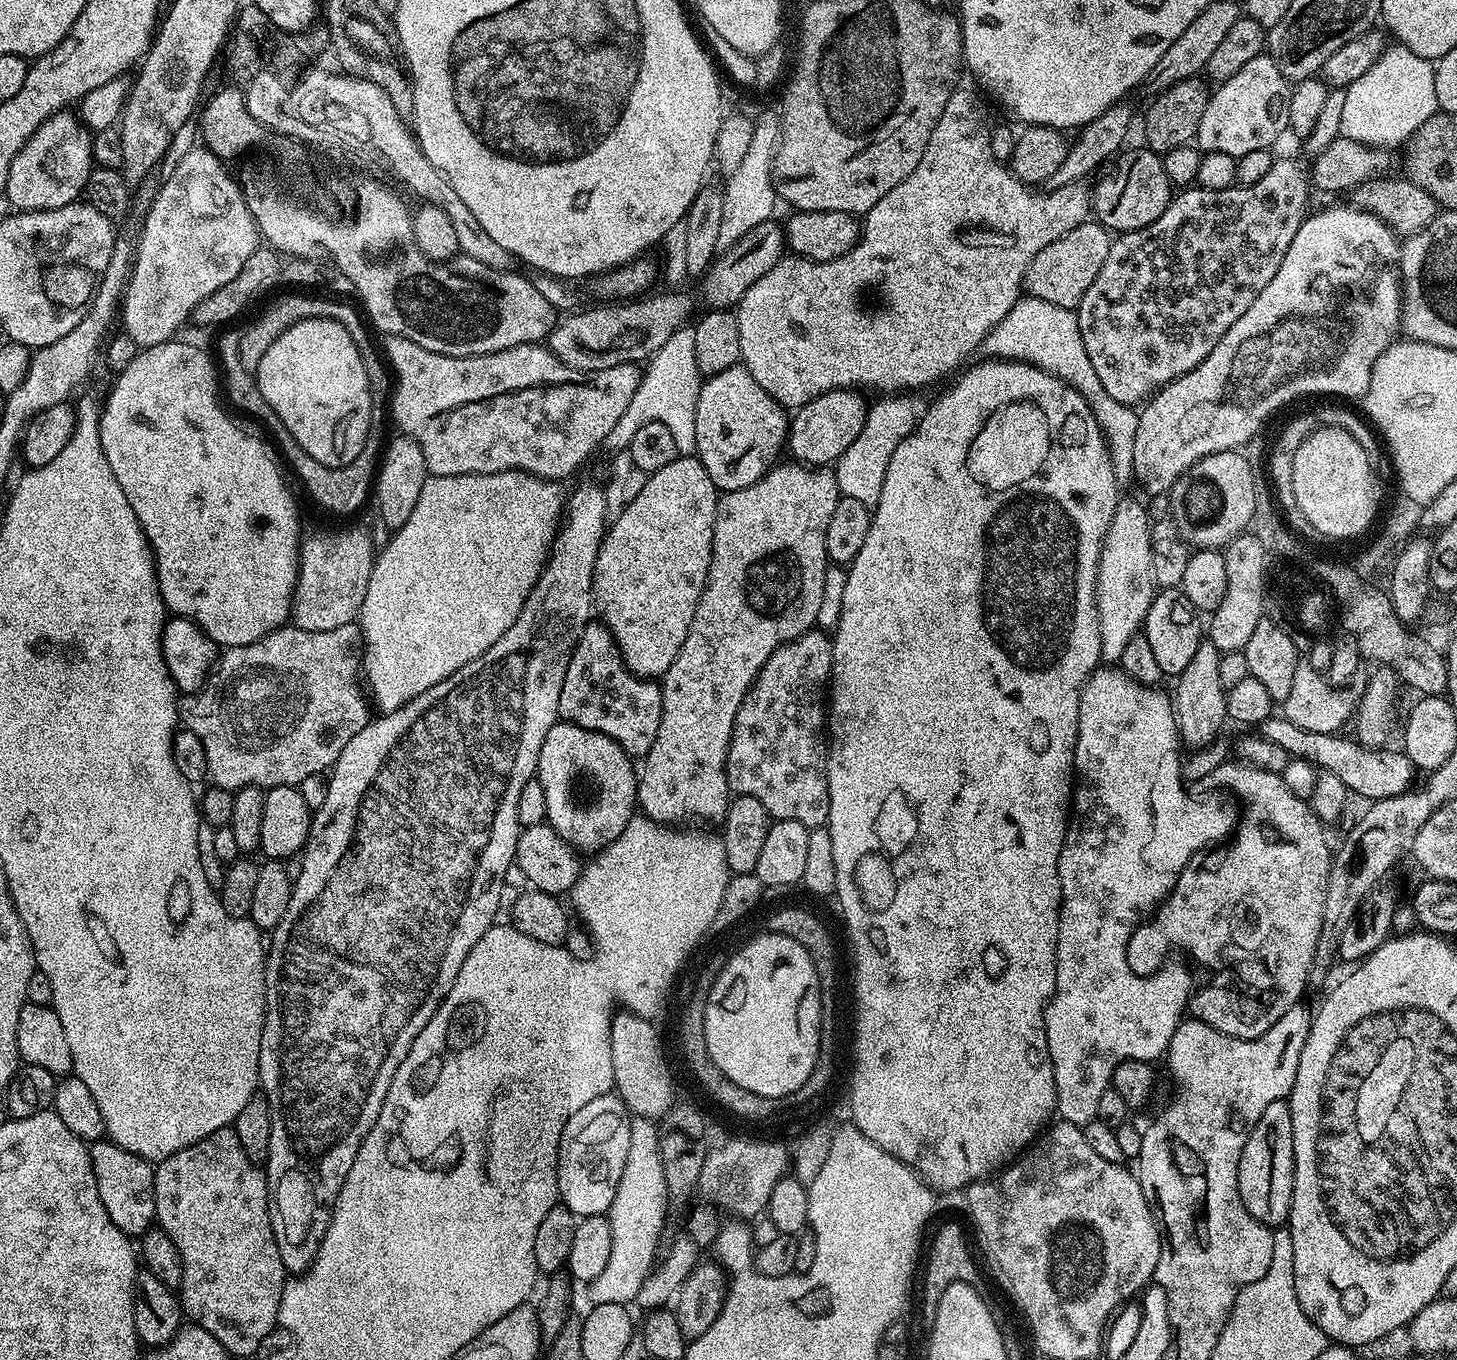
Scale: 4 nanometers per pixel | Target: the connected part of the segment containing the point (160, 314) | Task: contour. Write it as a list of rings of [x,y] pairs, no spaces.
[[[197,146],[178,162],[174,174],[163,177],[164,185],[152,200],[148,216],[143,217],[144,229],[140,232],[140,247],[136,249],[136,263],[122,301],[123,331],[140,348],[164,344],[177,335],[187,320],[193,319],[197,306],[214,290],[222,290],[226,282],[238,278],[238,270],[246,266],[246,258],[261,247],[262,237],[256,227],[256,219],[244,201],[237,177],[228,173],[221,157],[215,156],[207,146]]]

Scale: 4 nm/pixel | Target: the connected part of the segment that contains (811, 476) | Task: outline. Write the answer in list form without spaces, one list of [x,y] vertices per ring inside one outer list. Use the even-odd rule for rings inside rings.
[[[799,462],[777,463],[758,482],[736,492],[723,493],[716,502],[714,518],[714,538],[712,539],[712,561],[708,571],[708,584],[700,595],[696,613],[692,619],[690,630],[686,634],[686,642],[682,642],[682,650],[678,650],[678,658],[662,677],[662,722],[658,726],[658,738],[654,738],[654,746],[650,746],[647,756],[643,757],[636,781],[636,803],[639,811],[661,826],[684,826],[687,820],[719,821],[728,813],[730,789],[726,778],[726,754],[730,746],[730,738],[734,730],[734,718],[752,688],[756,675],[762,666],[786,642],[798,638],[804,632],[813,631],[817,627],[818,609],[822,607],[822,586],[826,582],[826,570],[830,567],[826,550],[826,530],[830,526],[830,514],[834,514],[834,506],[840,501],[840,487],[836,481],[835,471],[828,466],[805,466]]]

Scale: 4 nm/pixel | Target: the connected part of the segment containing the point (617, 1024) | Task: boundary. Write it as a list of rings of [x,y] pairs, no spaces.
[[[620,1010],[612,1017],[612,1065],[614,1088],[624,1107],[632,1116],[663,1117],[674,1104],[672,1084],[668,1081],[668,1064],[664,1061],[664,1048],[651,1019],[635,1016],[633,1012]]]

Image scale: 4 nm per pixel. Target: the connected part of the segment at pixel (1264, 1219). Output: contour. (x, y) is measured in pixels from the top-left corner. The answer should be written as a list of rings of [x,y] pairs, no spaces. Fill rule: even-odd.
[[[1288,1100],[1270,1102],[1262,1118],[1254,1126],[1246,1146],[1242,1146],[1242,1158],[1238,1162],[1238,1194],[1258,1222],[1269,1226],[1285,1223],[1292,1205],[1294,1190],[1294,1138],[1292,1137],[1292,1106]]]

